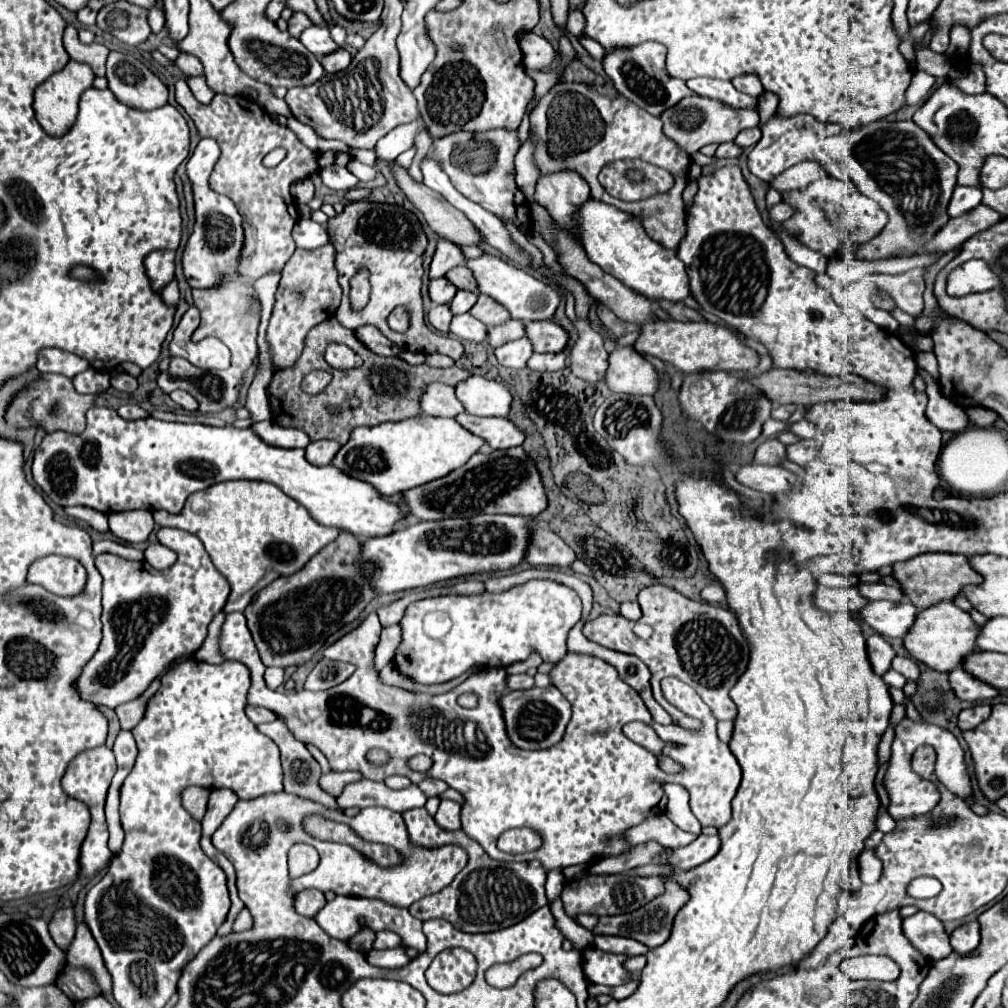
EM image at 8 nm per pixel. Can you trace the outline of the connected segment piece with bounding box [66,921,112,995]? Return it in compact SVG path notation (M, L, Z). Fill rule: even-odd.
M84 921L78 923L78 927L76 927L76 937L74 937L70 949L66 951L66 961L70 967L82 967L82 969L90 971L94 981L102 989L102 995L110 993L110 989L112 989L110 973L106 971L98 943L94 941L94 937Z

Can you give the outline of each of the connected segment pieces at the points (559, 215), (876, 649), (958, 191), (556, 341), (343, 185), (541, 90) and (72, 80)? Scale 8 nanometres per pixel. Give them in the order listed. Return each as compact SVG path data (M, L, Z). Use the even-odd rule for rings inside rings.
M562 169L540 177L536 187L536 203L550 209L550 217L560 225L566 225L570 213L590 197L590 185L578 171Z
M874 633L872 637L868 637L868 655L870 655L870 663L874 671L878 675L884 675L890 669L890 663L896 657L896 651L882 635Z
M956 185L954 195L950 199L950 205L948 205L948 213L950 213L950 217L958 217L958 215L978 207L980 203L982 203L982 189Z
M526 321L526 335L530 337L536 353L564 351L570 335L556 321Z
M338 163L322 167L320 177L322 177L324 185L328 185L334 191L348 191L348 189L352 189L352 187L356 187L360 183L346 167L340 167Z
M527 70L536 81L536 93L534 93L534 99L536 99L536 104L542 97L544 93L558 81L558 71L552 71L552 73L544 73L544 71Z
M68 61L68 65L62 71L54 73L42 85L36 87L36 93L34 93L34 111L36 111L38 123L42 125L42 129L48 135L62 137L66 131L70 131L70 127L76 121L80 95L82 95L84 89L92 87L92 81L94 81L94 71L90 69L90 65L78 63L78 61Z

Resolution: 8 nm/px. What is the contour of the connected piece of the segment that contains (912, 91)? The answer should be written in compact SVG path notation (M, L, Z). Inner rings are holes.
M915 71L906 91L906 106L913 106L922 101L932 90L936 80L923 71Z

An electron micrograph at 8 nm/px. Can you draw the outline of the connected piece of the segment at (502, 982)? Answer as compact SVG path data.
M529 953L521 956L512 963L496 964L485 973L487 983L496 988L507 988L517 981L518 977L541 964L539 954Z

